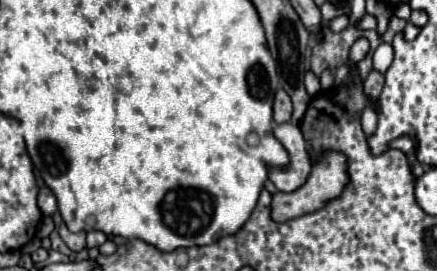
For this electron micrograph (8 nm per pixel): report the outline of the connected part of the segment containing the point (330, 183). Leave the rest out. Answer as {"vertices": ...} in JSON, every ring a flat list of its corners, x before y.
{"vertices":[[326,152,320,156,318,164,312,168,308,180,304,186,300,186,296,192,276,192,272,194,272,204,270,204,270,216,274,222,284,222,308,212,314,212,316,208,322,208,328,200,340,196,344,186,348,184,348,174,346,174,346,160,344,154,340,152]]}

